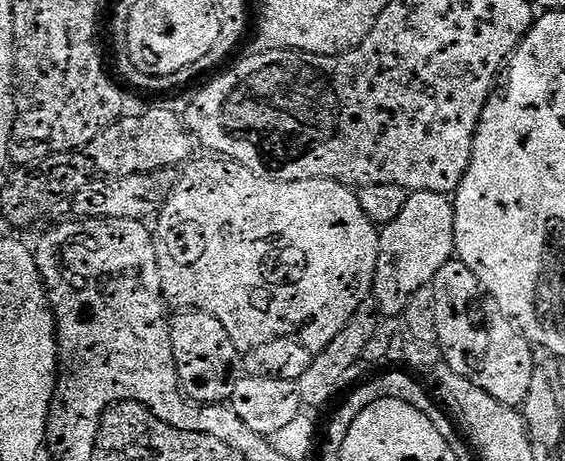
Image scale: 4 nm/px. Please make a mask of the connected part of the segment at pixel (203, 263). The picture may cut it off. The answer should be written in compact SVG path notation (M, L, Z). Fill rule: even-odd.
M207 155L204 161L192 160L182 170L161 212L158 214L159 233L155 237L157 259L161 267L161 287L163 299L168 306L176 310L200 309L217 319L229 331L233 343L244 351L253 347L261 347L261 343L269 343L269 339L282 337L297 338L312 355L321 352L337 335L351 322L351 317L372 296L375 268L378 263L380 230L375 222L370 221L359 202L359 194L354 188L348 187L342 181L333 181L330 177L321 179L305 179L304 181L274 181L261 175L253 175L241 163L228 161L218 155Z

